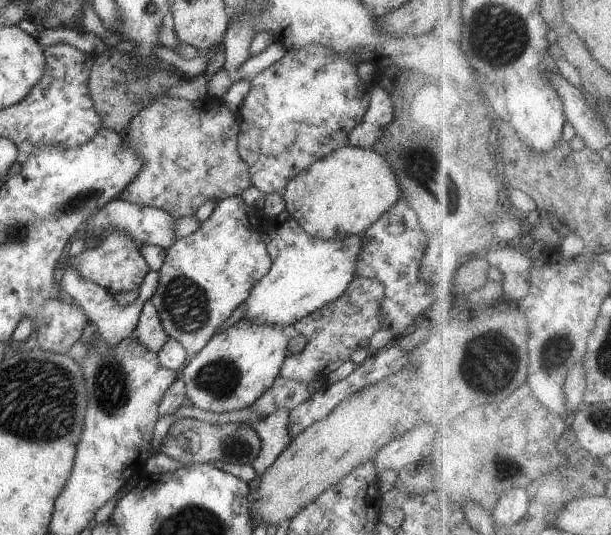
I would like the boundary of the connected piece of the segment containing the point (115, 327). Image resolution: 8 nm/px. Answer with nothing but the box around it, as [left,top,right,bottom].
[58,269,158,349]

